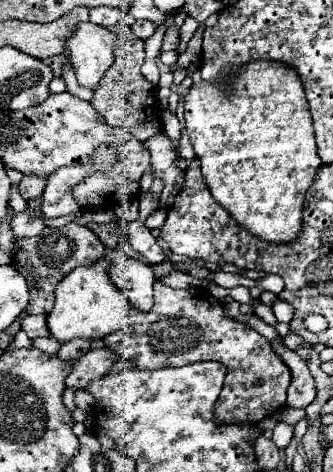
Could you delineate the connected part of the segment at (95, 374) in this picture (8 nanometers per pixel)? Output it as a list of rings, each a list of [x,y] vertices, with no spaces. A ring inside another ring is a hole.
[[[107,347],[91,349],[83,355],[83,359],[77,359],[73,365],[73,371],[67,377],[67,387],[73,389],[85,389],[85,385],[93,379],[99,379],[109,373],[111,365],[119,359],[119,355]]]

